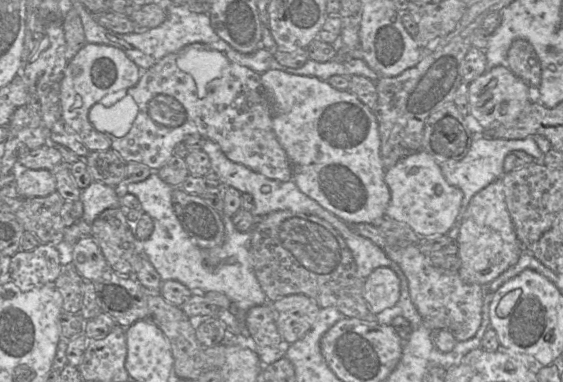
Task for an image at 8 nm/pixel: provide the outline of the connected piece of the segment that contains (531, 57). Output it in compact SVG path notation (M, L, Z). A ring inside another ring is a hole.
M515 39L507 52L507 67L529 88L538 88L541 82L541 66L534 47L525 39Z

